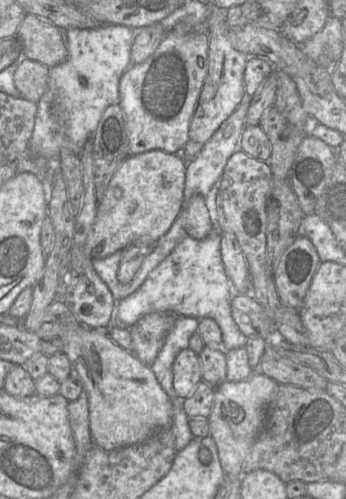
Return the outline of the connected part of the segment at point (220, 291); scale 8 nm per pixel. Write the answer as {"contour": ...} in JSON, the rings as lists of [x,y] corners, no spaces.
{"contour":[[[215,183],[205,197],[212,222],[210,234],[197,240],[185,235],[174,250],[154,268],[143,284],[131,295],[117,302],[114,321],[110,326],[133,326],[141,317],[153,312],[168,312],[176,316],[212,318],[222,333],[224,352],[245,347],[248,337],[238,328],[232,317],[232,299],[235,294],[228,279],[221,256],[221,227],[218,221],[216,197],[220,183]]]}

